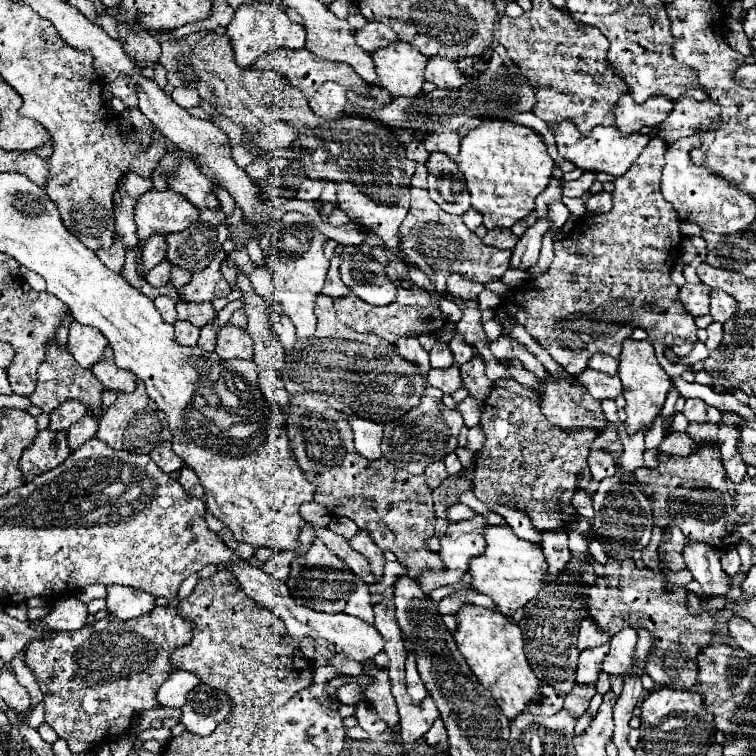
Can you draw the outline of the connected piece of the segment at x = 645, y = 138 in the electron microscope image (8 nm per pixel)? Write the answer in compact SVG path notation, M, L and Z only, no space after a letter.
M562 121L560 125L556 125L556 135L558 135L558 153L560 157L568 159L570 163L574 163L578 169L584 171L604 171L604 173L612 173L616 177L624 175L626 169L630 169L630 165L638 159L640 151L648 145L650 139L658 137L660 129L654 129L650 135L640 135L640 133L632 133L632 135L620 135L616 127L594 127L588 133L580 133L578 129L574 129L570 125L570 121Z

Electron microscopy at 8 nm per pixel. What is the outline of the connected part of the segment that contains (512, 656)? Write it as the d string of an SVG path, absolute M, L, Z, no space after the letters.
M464 605L458 613L458 631L456 631L456 645L462 657L466 659L472 673L478 681L492 693L496 703L500 705L502 713L512 721L518 713L522 713L530 705L542 703L540 679L532 673L526 653L524 653L524 639L520 627L502 615L498 609L484 609L478 605Z

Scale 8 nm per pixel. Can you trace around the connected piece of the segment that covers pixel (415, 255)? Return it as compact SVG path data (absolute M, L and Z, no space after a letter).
M417 164L410 183L410 187L414 188L412 207L402 223L402 251L406 253L406 257L410 257L410 261L414 261L418 269L426 269L426 275L436 283L438 289L446 289L446 277L454 271L478 283L502 279L502 275L510 265L512 251L500 251L482 245L482 241L462 223L458 215L448 215L446 211L438 209L438 205L434 205L434 201L430 201L426 193L427 177L426 166Z

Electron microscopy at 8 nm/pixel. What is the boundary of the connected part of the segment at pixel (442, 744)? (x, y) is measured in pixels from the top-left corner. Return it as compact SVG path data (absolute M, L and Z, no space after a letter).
M440 719L434 721L434 725L430 727L430 731L424 735L424 743L436 751L446 751L448 749L448 741L446 741L446 727Z

